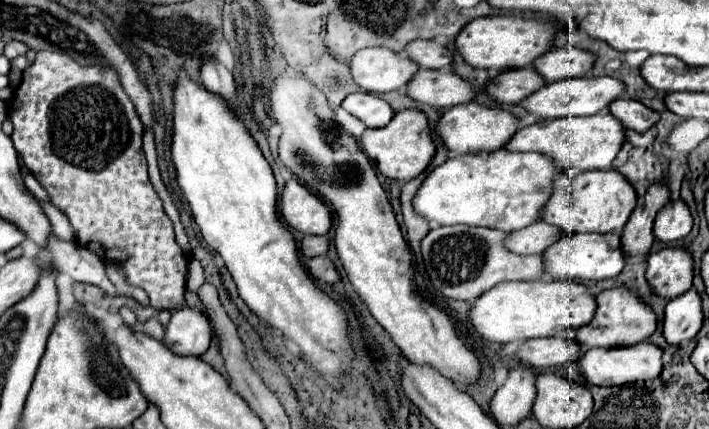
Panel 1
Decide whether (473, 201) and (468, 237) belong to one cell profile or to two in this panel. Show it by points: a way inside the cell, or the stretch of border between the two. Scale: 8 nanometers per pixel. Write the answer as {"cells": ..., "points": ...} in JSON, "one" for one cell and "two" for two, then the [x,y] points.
{"cells":"two","points":[[456,225],[465,225],[468,227],[494,228],[496,231],[508,233]]}

